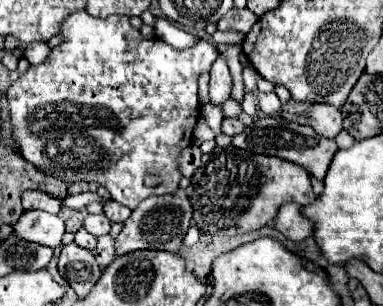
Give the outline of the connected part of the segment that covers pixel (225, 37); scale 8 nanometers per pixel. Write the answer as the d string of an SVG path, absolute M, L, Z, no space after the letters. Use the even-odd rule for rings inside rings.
M217 30L217 32L213 34L215 44L227 44L227 46L231 46L231 44L239 44L239 46L241 46L243 38L245 38L245 34L243 34L243 32L235 32L235 30L227 30L227 32Z

